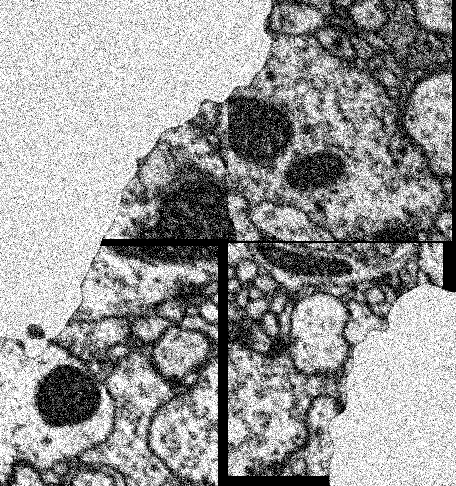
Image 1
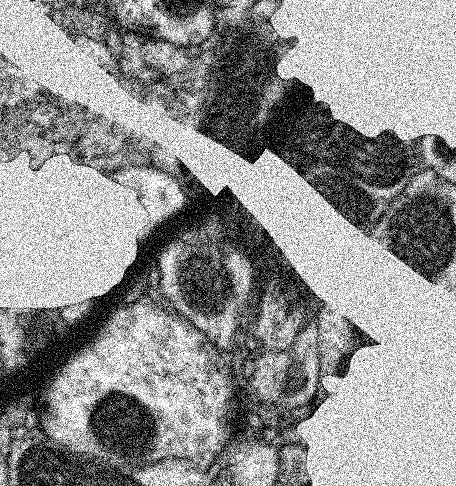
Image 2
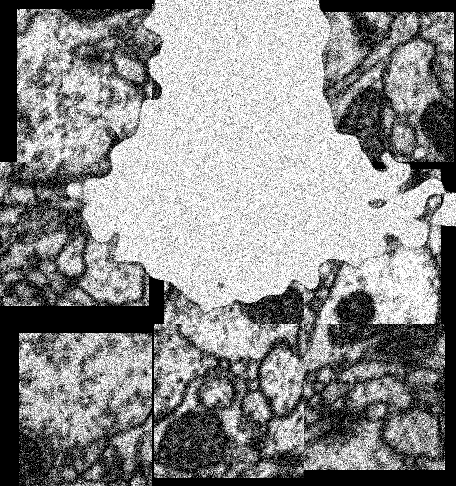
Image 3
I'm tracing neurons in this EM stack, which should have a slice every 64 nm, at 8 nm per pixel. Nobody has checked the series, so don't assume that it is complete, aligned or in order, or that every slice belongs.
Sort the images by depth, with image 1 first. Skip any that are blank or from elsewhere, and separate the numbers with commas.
1, 3, 2

